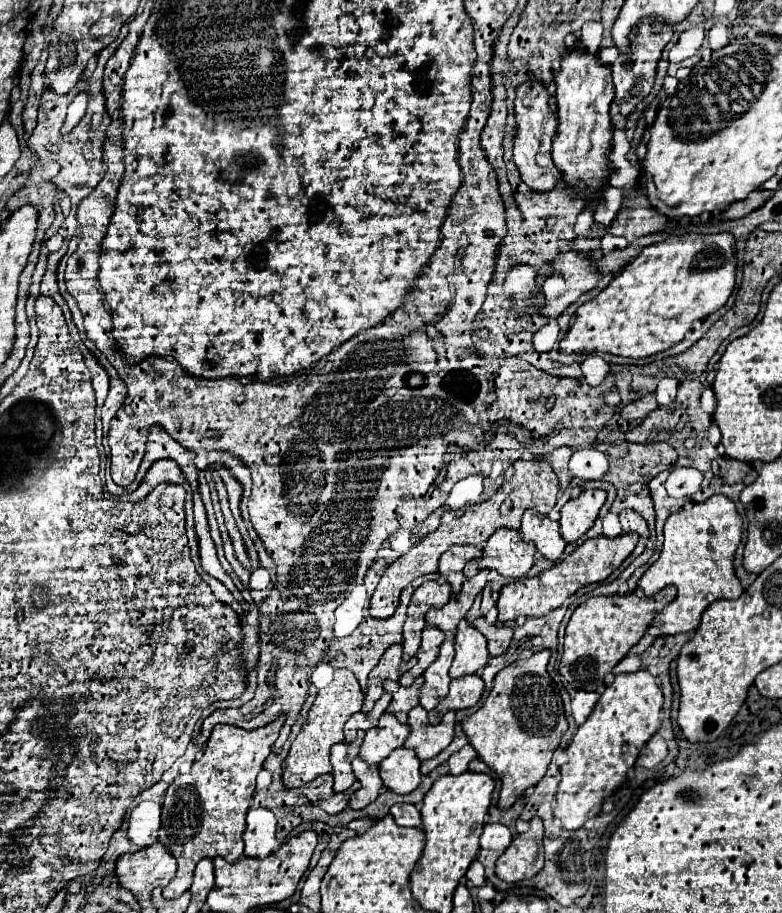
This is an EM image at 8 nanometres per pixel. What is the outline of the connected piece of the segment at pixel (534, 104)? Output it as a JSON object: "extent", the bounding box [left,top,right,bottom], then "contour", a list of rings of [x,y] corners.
{"extent":[513,80,561,192],"contour":[[[537,80],[523,82],[517,88],[517,100],[515,100],[515,118],[517,118],[517,130],[515,130],[515,148],[513,158],[519,168],[521,180],[531,188],[539,192],[551,192],[557,182],[561,180],[561,172],[553,164],[551,158],[551,144],[557,134],[557,118],[549,110],[549,92],[545,86]]]}

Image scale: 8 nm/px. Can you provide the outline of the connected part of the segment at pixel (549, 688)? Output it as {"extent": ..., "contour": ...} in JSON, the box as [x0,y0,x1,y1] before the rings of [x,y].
{"extent":[463,652,567,808],"contour":[[[535,652],[527,660],[517,660],[505,666],[493,680],[493,688],[483,706],[463,718],[463,730],[477,756],[501,778],[499,808],[511,808],[525,788],[535,786],[551,762],[553,750],[567,732],[561,694],[547,674],[551,652]]]}

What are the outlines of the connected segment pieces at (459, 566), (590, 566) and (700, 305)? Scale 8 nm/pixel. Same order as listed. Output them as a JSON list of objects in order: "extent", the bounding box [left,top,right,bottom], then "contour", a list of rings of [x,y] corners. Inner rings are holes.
[{"extent":[439,546,481,594],"contour":[[[451,546],[439,558],[439,574],[447,584],[451,584],[453,594],[461,592],[461,584],[465,580],[465,576],[463,576],[465,564],[479,556],[481,556],[481,550],[477,546]]]},{"extent":[497,532,639,622],"contour":[[[625,532],[617,538],[609,538],[609,536],[589,538],[583,544],[579,544],[565,560],[557,562],[553,568],[541,572],[539,576],[519,578],[517,582],[503,586],[499,600],[497,600],[499,622],[513,622],[519,616],[545,616],[551,610],[559,608],[581,586],[593,584],[593,582],[603,582],[633,552],[637,538],[639,536],[635,532]]]},{"extent":[561,232,735,358],"contour":[[[729,232],[721,234],[685,234],[669,236],[663,242],[645,246],[637,258],[633,258],[605,290],[593,300],[581,304],[575,312],[575,320],[567,338],[561,340],[561,352],[611,352],[617,356],[645,358],[655,352],[663,352],[685,338],[693,320],[705,318],[725,306],[735,288],[735,238]]]}]

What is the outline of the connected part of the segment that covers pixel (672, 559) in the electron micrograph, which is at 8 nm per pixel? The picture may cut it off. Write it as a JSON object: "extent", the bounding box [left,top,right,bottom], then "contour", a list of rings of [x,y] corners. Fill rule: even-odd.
{"extent":[639,496,743,636],"contour":[[[711,496],[705,502],[693,504],[689,510],[679,510],[667,518],[659,560],[639,580],[639,590],[647,596],[659,592],[667,584],[677,586],[677,598],[653,618],[653,626],[665,636],[695,630],[703,610],[711,602],[719,598],[739,598],[743,594],[741,582],[733,570],[733,556],[741,542],[741,528],[743,522],[735,504],[725,496]]]}

